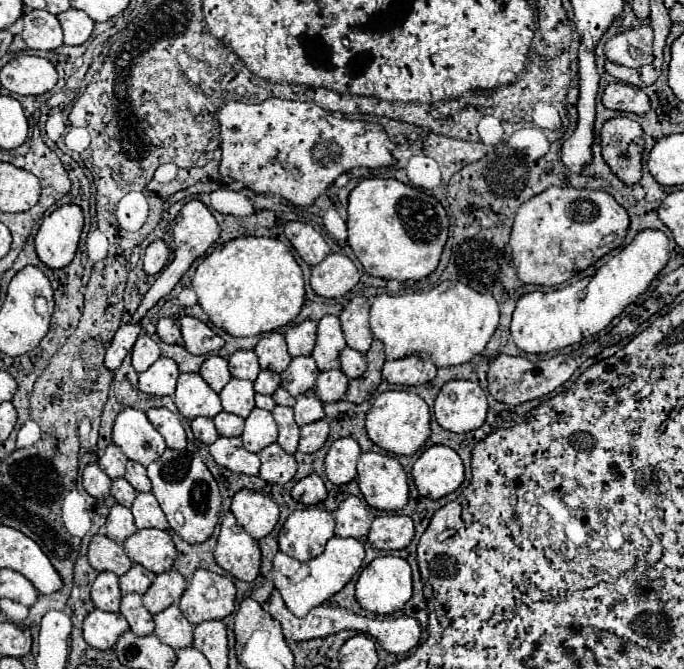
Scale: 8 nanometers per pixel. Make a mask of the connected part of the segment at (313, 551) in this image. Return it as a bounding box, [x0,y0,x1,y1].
[279,508,335,562]

